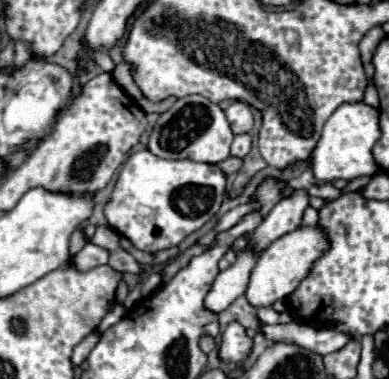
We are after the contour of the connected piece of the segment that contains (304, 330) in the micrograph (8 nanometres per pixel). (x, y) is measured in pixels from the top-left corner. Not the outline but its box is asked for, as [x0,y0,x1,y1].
[258,321,352,355]

